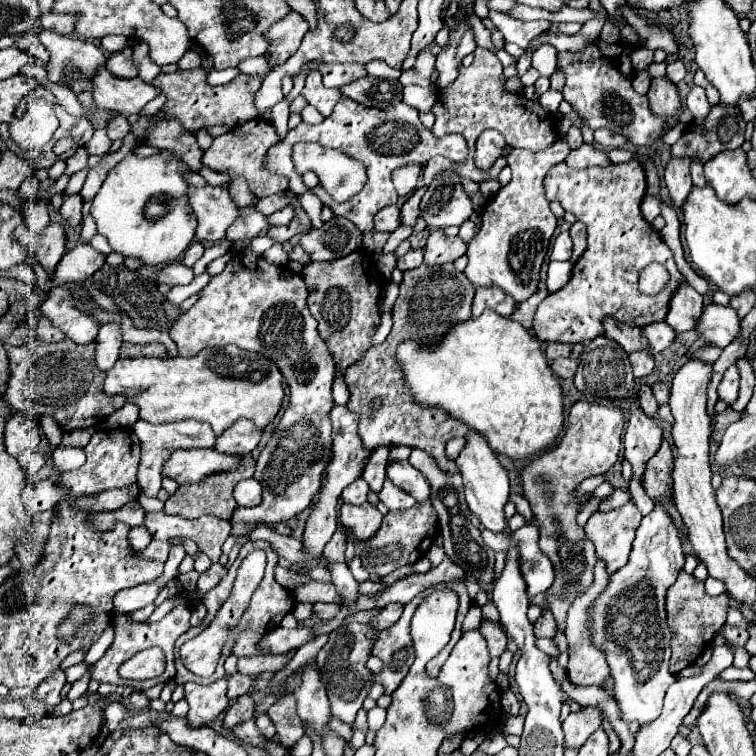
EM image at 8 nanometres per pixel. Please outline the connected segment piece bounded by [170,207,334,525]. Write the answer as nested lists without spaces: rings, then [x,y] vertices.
[[[256,207],[242,209],[240,219],[236,219],[236,223],[232,227],[228,227],[226,239],[230,243],[244,243],[244,247],[240,251],[232,253],[232,259],[228,261],[226,269],[220,275],[210,279],[210,283],[198,293],[198,301],[194,303],[194,307],[190,311],[186,311],[180,319],[176,319],[176,323],[172,325],[172,331],[170,331],[170,337],[178,345],[178,353],[182,357],[194,357],[204,347],[222,347],[222,345],[234,343],[242,349],[256,351],[264,357],[270,357],[280,367],[284,379],[290,385],[290,405],[284,411],[280,425],[276,427],[272,439],[262,449],[258,463],[256,463],[256,471],[254,471],[256,479],[270,479],[270,485],[268,485],[268,481],[262,481],[262,503],[252,509],[236,509],[230,519],[232,525],[234,523],[276,525],[276,523],[292,519],[296,513],[304,511],[314,501],[314,495],[320,489],[320,477],[326,469],[326,463],[330,459],[330,447],[332,447],[332,439],[330,439],[332,427],[330,427],[328,413],[334,405],[334,399],[332,399],[334,359],[328,353],[324,339],[320,339],[320,335],[318,335],[316,319],[308,311],[308,303],[306,303],[308,289],[304,285],[302,275],[290,273],[288,267],[272,265],[262,255],[256,255],[250,249],[252,239],[258,237],[260,233],[268,231],[270,227],[272,225],[270,225],[268,217],[262,215]]]

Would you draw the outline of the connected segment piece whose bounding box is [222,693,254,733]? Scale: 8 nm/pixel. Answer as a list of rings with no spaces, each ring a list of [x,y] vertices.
[[[248,693],[248,695],[242,695],[242,697],[228,709],[228,713],[226,713],[226,717],[224,717],[222,729],[230,733],[230,731],[234,731],[236,725],[252,719],[252,715],[254,715],[254,703],[252,703],[250,693]]]

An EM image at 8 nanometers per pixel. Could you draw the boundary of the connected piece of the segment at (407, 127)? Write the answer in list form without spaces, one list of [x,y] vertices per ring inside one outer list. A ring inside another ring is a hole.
[[[342,97],[338,101],[338,105],[334,107],[332,115],[326,117],[320,125],[308,125],[308,123],[300,123],[296,129],[290,129],[286,139],[272,146],[266,155],[265,165],[267,169],[273,173],[282,175],[288,179],[288,189],[294,191],[296,195],[304,193],[304,183],[302,177],[294,171],[294,163],[292,163],[292,143],[320,143],[320,145],[328,145],[332,149],[342,151],[344,155],[360,161],[366,167],[366,183],[362,187],[360,193],[356,193],[352,199],[338,203],[334,201],[324,187],[316,185],[314,193],[320,197],[320,201],[324,205],[328,205],[336,215],[350,219],[362,233],[368,233],[374,229],[374,215],[388,205],[394,205],[398,201],[398,193],[392,185],[392,171],[406,165],[406,163],[426,163],[430,157],[434,155],[442,155],[450,159],[454,163],[462,163],[468,156],[469,149],[466,141],[460,135],[448,135],[442,139],[436,139],[432,135],[432,131],[428,131],[420,119],[418,119],[418,111],[408,107],[406,103],[396,103],[390,105],[388,109],[372,109],[372,107],[364,107],[348,97]],[[394,153],[404,153],[404,155],[394,155]]]

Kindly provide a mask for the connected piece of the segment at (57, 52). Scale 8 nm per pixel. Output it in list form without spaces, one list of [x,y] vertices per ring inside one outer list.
[[[42,29],[38,33],[38,39],[40,39],[40,43],[50,53],[50,61],[46,65],[48,79],[52,83],[60,83],[64,87],[70,87],[76,95],[78,93],[84,93],[84,91],[86,93],[92,93],[92,75],[96,75],[96,71],[106,65],[104,51],[96,43],[92,43],[92,41],[86,41],[86,39],[80,39],[80,37],[58,35],[58,33],[48,31],[48,29]]]

